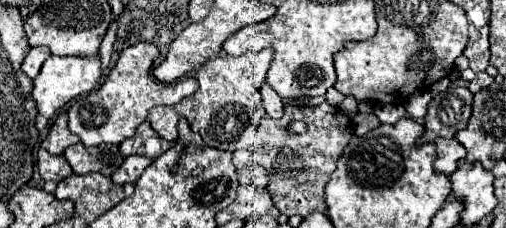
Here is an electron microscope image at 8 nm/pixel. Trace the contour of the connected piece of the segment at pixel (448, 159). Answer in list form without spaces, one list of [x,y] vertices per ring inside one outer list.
[[[438,138],[434,140],[438,146],[438,158],[434,162],[434,172],[436,174],[454,174],[454,170],[458,168],[458,162],[466,156],[466,148],[456,142],[454,138]]]

